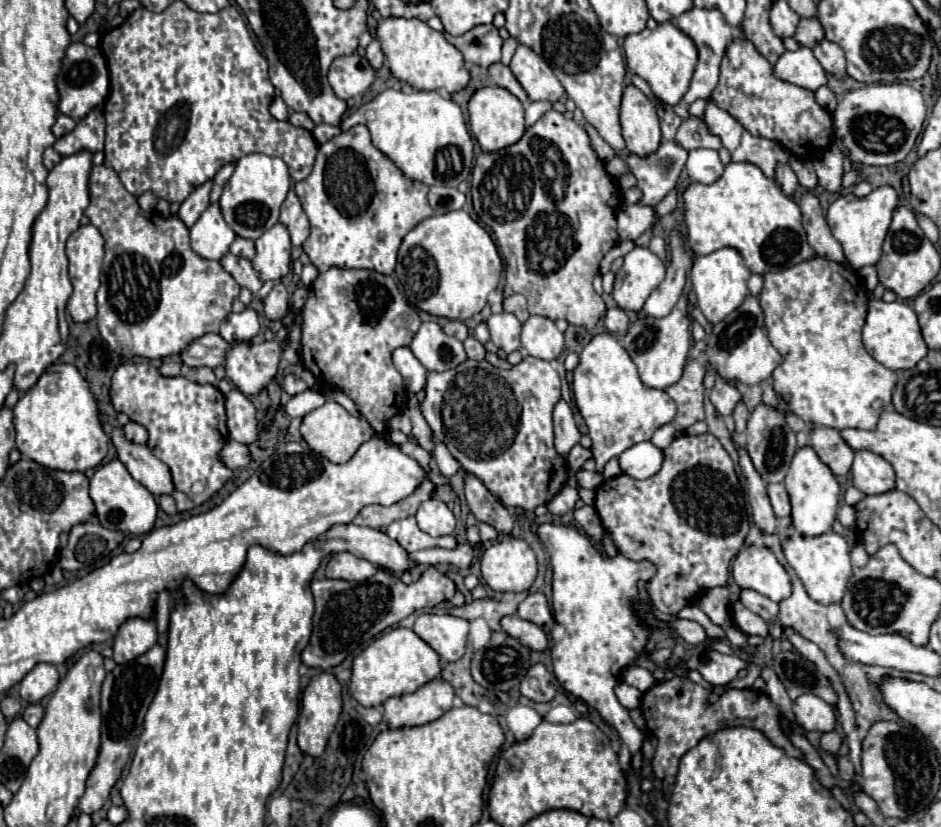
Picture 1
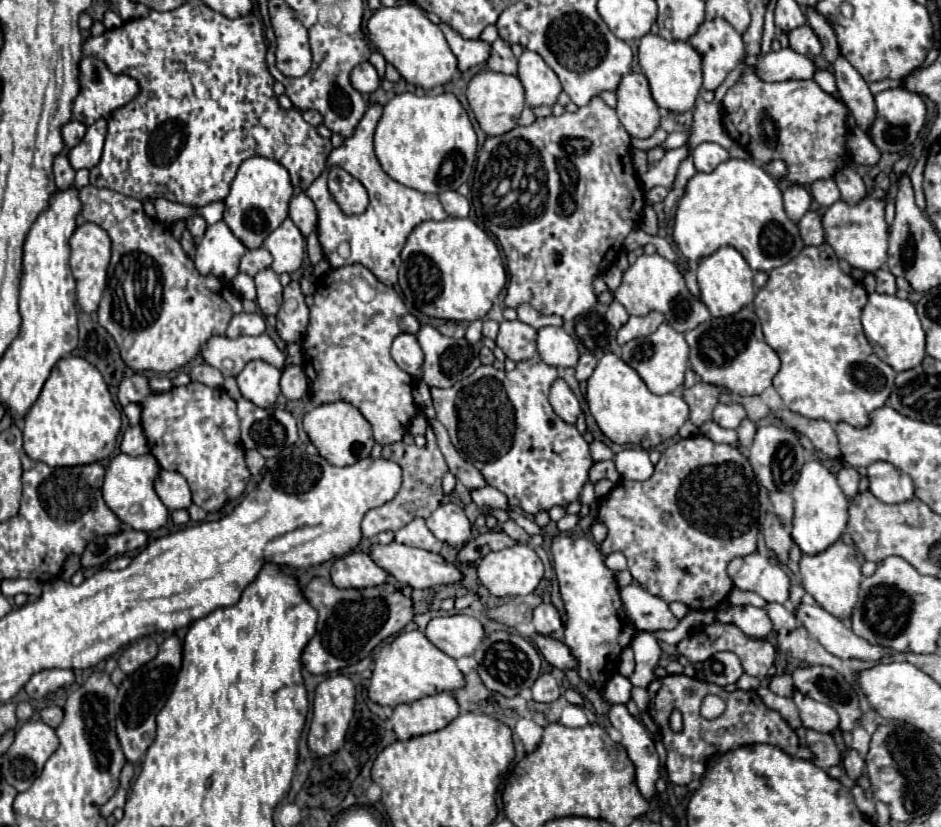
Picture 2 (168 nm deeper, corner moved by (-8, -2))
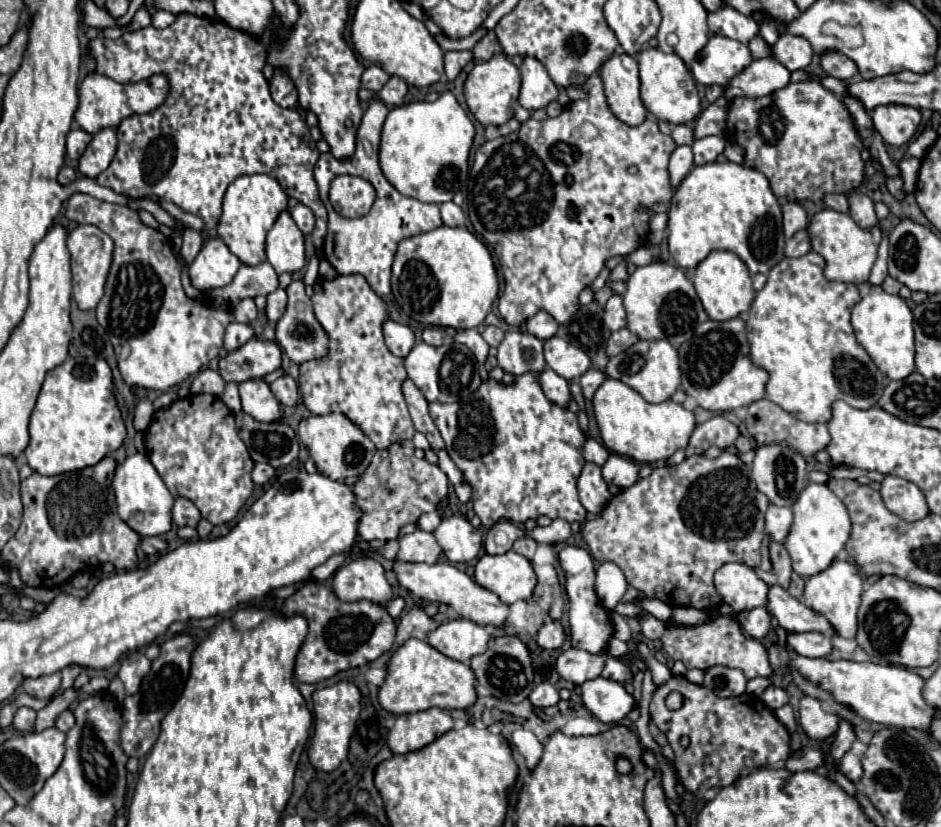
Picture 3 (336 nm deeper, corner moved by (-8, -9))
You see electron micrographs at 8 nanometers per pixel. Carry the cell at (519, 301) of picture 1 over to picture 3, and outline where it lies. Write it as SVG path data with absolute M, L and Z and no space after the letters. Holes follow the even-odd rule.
M538 311L534 317L530 317L526 321L526 325L528 325L528 333L542 339L542 341L554 337L556 329L558 329L558 323L554 321L554 317L546 311Z

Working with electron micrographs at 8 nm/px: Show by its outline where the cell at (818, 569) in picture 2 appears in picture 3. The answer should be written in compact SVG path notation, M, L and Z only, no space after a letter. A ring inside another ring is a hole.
M836 559L826 571L808 577L806 579L806 591L804 591L804 605L812 611L820 613L830 621L834 631L840 637L854 639L856 637L856 613L860 607L860 595L862 595L862 577L858 573L858 567L848 561Z

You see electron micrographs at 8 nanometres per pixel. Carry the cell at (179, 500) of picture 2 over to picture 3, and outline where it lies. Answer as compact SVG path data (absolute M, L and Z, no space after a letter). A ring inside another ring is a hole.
M178 497L176 503L174 503L174 509L172 509L172 519L178 527L184 527L184 525L196 527L202 517L200 517L200 511L194 507L192 501L186 501L184 497Z

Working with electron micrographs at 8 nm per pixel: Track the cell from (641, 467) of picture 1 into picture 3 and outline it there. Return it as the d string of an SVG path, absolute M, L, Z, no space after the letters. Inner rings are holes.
M612 453L602 465L602 477L608 485L630 487L638 481L638 465L628 457Z

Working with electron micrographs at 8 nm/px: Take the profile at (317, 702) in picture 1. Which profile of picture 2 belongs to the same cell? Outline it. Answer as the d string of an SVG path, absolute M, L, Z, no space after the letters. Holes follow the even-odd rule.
M344 674L330 676L316 686L314 716L312 716L312 724L308 730L308 746L318 756L330 756L344 746L344 736L346 736L348 724L354 716L354 694L356 694L354 682Z

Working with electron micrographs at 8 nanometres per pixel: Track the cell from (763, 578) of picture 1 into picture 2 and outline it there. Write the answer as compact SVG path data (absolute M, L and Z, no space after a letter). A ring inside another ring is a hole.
M754 552L744 558L734 558L728 566L728 576L740 590L750 590L768 602L784 604L790 598L790 578L780 564Z

